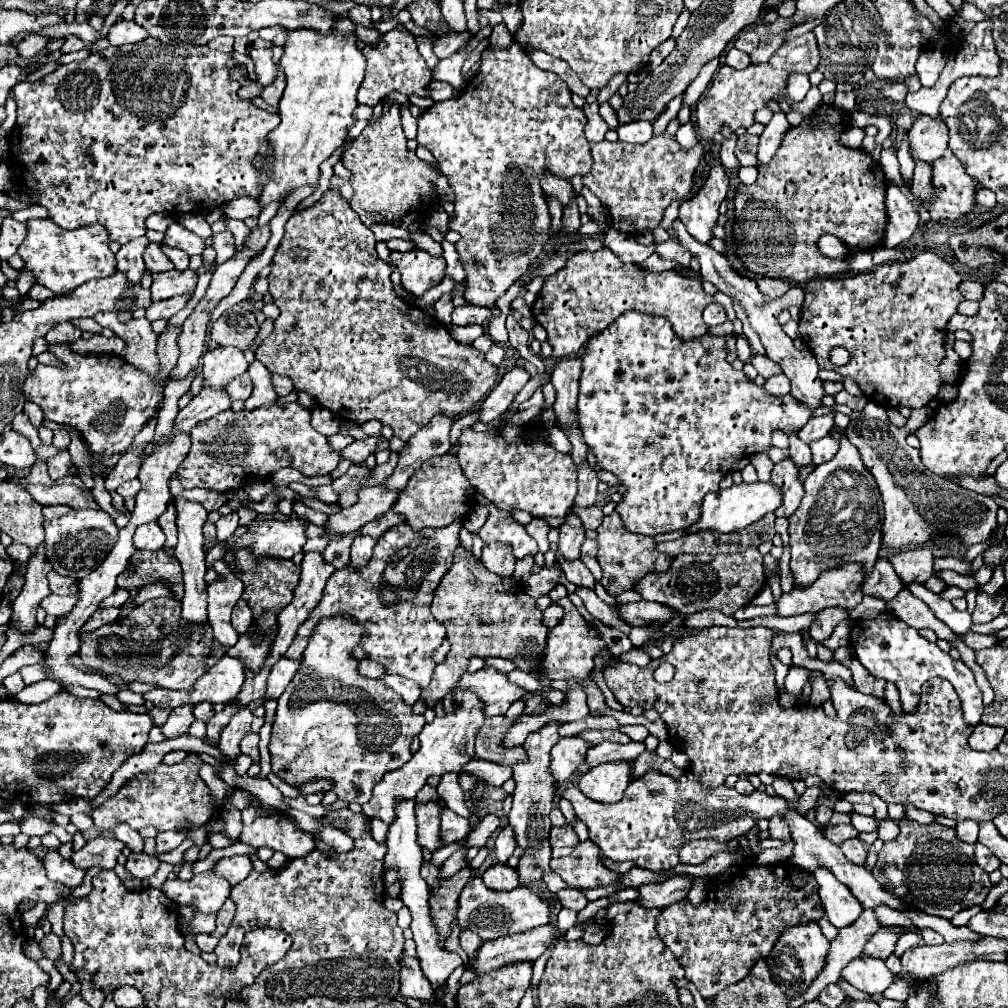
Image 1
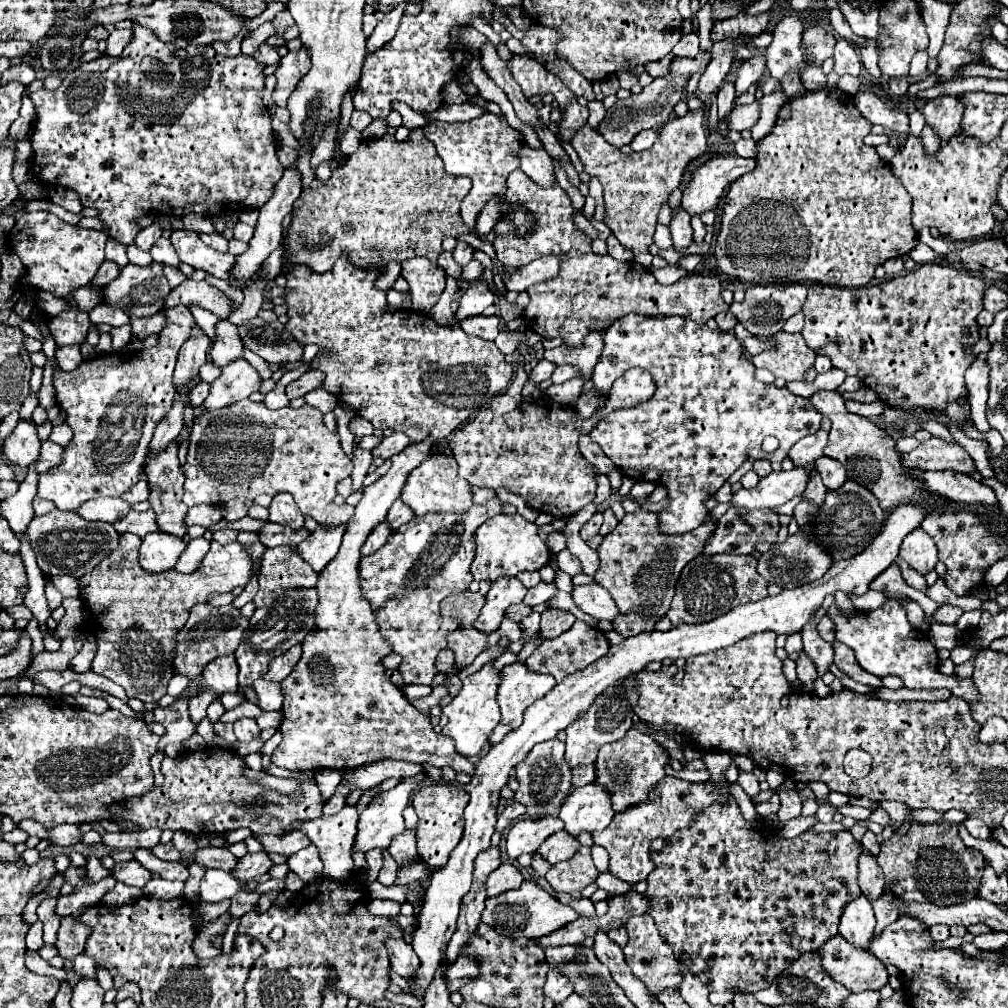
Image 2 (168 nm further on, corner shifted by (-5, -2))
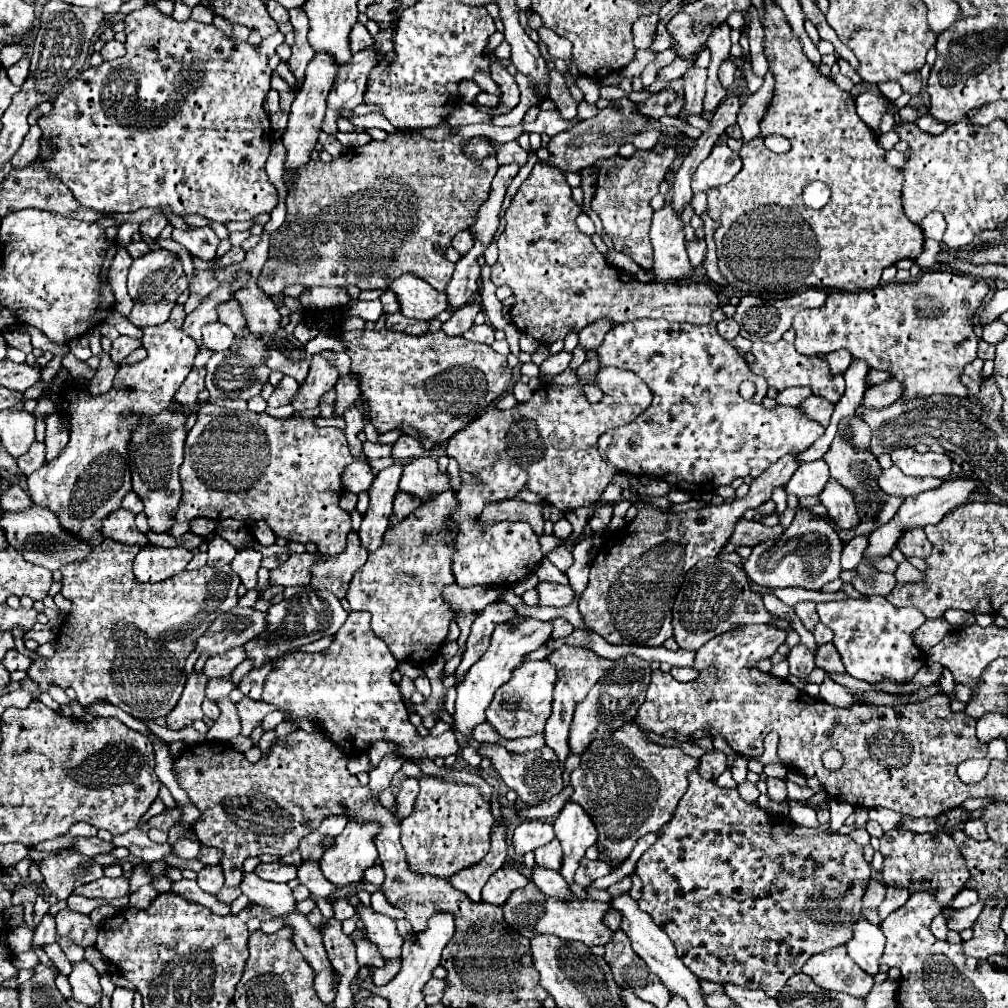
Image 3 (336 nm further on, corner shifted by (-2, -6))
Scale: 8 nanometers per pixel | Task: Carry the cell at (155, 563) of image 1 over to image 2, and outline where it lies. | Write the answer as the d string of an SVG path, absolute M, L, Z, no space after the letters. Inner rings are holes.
M119 534L119 546L103 558L89 574L81 576L79 598L89 612L87 632L97 642L97 652L91 672L107 676L119 684L129 698L139 698L145 704L155 704L167 694L167 684L173 678L173 654L177 632L185 626L189 610L195 604L207 602L211 594L225 594L237 586L245 586L253 574L247 548L239 542L221 546L211 542L209 554L191 574L177 570L151 574L139 566L141 538L135 534Z

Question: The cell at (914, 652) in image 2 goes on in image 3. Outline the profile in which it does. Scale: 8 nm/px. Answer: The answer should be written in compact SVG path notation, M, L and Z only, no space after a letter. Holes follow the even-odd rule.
M870 596L864 600L848 598L844 602L818 604L818 616L820 622L834 632L832 642L842 656L846 674L858 680L910 682L926 662L926 654L912 640L912 632L924 624L926 616L914 606L896 608L884 596Z

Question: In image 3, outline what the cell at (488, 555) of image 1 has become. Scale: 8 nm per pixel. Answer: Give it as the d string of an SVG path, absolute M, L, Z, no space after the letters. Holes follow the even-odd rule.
M496 600L492 604L488 604L474 620L472 624L472 630L470 630L470 636L468 636L468 646L466 646L466 652L462 656L462 662L456 670L456 676L458 676L458 682L464 678L466 670L486 652L488 648L488 642L490 642L490 636L492 632L496 630L498 624L504 624L508 620L512 620L516 616L516 608L510 606L508 602L504 600Z

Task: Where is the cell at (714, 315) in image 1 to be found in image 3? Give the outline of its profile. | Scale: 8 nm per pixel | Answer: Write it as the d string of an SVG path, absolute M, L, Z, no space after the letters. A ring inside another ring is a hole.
M726 318L724 322L720 322L716 326L718 326L718 334L726 340L734 340L738 336L738 324L732 318Z

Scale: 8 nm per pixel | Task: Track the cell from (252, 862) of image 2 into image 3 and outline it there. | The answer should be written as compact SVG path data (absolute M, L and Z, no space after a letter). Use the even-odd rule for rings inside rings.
M282 862L258 864L254 874L258 874L262 880L270 880L270 882L288 882L288 880L296 878L296 866L282 864Z

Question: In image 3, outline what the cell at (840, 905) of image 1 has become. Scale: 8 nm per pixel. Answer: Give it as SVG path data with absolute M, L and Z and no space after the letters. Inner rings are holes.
M858 918L852 926L852 940L846 942L846 952L848 956L866 972L876 974L878 972L878 958L882 954L884 946L884 934L880 926L868 922L866 918Z

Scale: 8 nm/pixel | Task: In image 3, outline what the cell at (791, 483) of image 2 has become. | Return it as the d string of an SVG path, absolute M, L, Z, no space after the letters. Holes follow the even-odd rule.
M814 460L814 462L804 462L800 468L794 472L794 476L784 484L784 492L790 496L818 496L828 482L828 466L824 460Z

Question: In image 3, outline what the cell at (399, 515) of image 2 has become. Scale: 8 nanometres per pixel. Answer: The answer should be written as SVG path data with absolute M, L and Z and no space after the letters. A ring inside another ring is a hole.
M396 494L394 496L394 512L390 516L392 524L400 524L404 518L408 518L416 508L420 506L420 502L414 502L414 498L410 498L410 494Z

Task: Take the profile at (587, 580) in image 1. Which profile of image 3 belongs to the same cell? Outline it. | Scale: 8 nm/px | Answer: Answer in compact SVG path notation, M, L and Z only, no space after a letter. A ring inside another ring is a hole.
M560 546L560 548L558 548L558 550L554 550L554 552L550 552L546 558L548 558L556 568L560 568L562 572L566 572L566 570L574 564L572 552L570 552L568 548L564 548L564 546Z

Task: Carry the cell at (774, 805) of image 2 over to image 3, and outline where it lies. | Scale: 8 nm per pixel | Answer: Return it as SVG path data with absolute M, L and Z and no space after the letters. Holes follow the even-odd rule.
M744 782L744 784L740 784L740 786L738 786L738 792L740 792L742 800L744 800L744 802L750 802L750 804L754 804L754 802L758 800L758 796L760 796L756 784L752 784L752 782Z

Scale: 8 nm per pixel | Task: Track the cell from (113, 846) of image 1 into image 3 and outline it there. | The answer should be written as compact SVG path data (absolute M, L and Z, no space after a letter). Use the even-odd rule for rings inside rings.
M46 912L40 920L40 924L36 926L32 946L46 946L52 942L56 942L56 918Z

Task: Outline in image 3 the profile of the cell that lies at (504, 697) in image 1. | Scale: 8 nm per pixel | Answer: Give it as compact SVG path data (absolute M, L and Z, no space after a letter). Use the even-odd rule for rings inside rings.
M546 660L520 664L518 668L514 668L512 678L504 686L500 686L500 690L496 690L494 700L486 710L488 722L504 738L522 738L544 732L544 722L548 720L552 710L554 678L556 678L556 670Z

